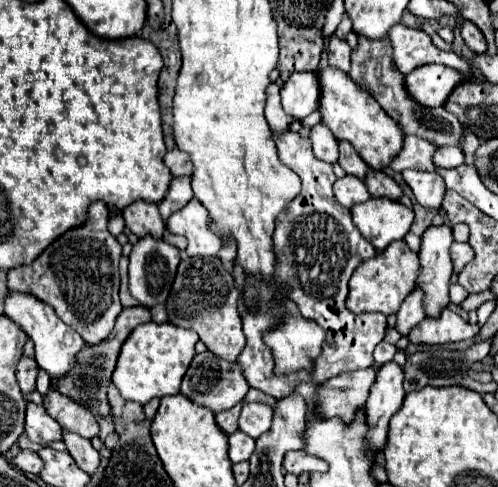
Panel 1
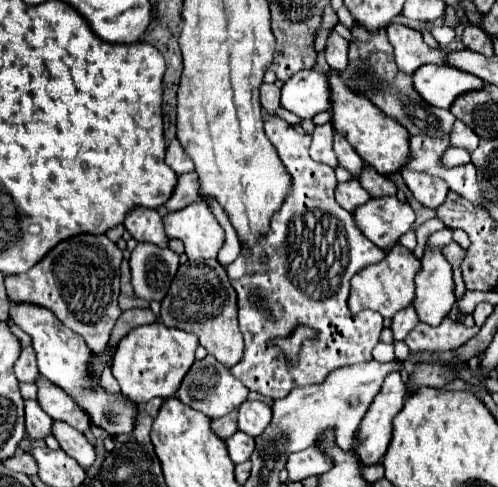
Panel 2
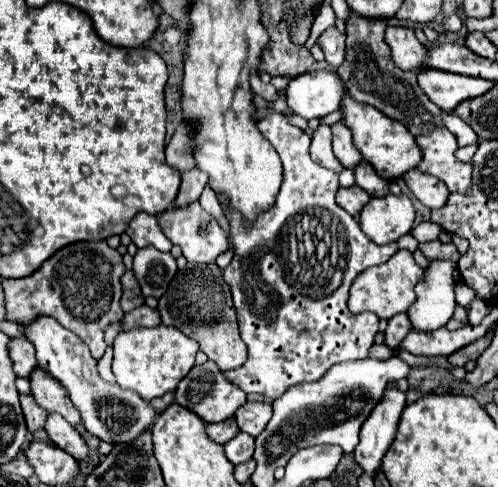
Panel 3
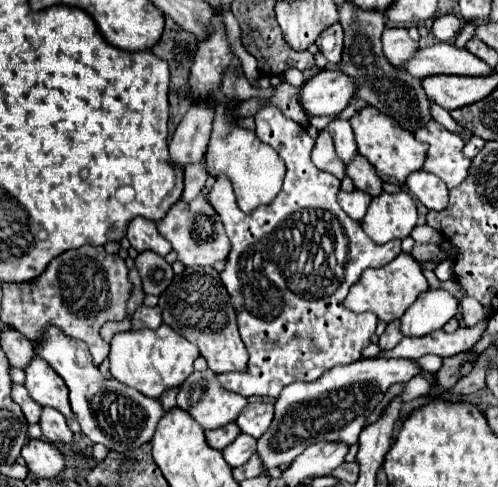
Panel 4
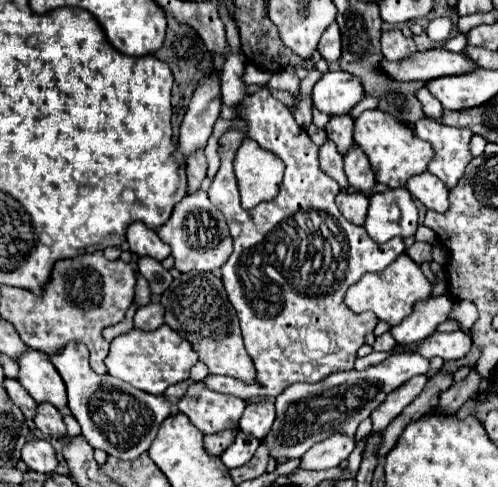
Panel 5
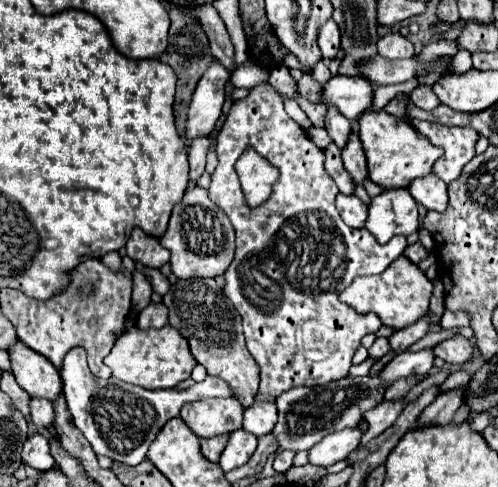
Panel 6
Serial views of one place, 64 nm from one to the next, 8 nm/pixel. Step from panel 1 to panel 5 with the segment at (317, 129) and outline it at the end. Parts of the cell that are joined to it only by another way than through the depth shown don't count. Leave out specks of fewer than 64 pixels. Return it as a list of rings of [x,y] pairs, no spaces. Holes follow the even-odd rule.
[[[326,140],[324,146],[320,148],[320,168],[340,184],[340,190],[346,190],[350,186],[346,176],[344,176],[342,156],[336,150],[336,144],[332,144],[332,140]]]

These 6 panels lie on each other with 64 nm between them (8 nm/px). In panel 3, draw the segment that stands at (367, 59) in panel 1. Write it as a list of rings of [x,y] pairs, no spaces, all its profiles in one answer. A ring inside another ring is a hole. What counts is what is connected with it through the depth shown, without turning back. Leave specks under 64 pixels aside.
[[[350,10],[350,18],[346,20],[346,60],[338,68],[338,74],[344,80],[350,96],[356,102],[364,102],[364,104],[378,108],[388,118],[398,120],[414,136],[418,136],[420,132],[430,132],[434,126],[442,126],[442,118],[440,118],[442,110],[436,104],[432,104],[432,100],[428,100],[428,96],[422,92],[422,88],[418,86],[418,80],[416,80],[416,72],[402,72],[400,68],[394,66],[388,46],[384,42],[384,28],[386,28],[384,20],[364,20],[362,16],[356,16],[356,12]]]

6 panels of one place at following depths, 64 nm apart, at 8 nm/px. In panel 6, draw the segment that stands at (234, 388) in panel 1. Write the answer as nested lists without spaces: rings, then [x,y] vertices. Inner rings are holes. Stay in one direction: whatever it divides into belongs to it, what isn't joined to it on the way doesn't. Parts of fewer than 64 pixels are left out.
[[[208,398],[186,404],[180,418],[198,438],[214,438],[242,428],[242,404],[236,398]]]

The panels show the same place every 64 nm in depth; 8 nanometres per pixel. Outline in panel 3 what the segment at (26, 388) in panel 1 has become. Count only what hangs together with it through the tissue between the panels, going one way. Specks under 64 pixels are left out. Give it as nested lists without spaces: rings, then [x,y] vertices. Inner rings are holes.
[[[26,336],[10,338],[8,350],[10,350],[10,356],[12,356],[12,364],[14,364],[16,376],[28,378],[32,374],[32,370],[36,368],[36,356],[34,356],[32,342],[28,342]]]

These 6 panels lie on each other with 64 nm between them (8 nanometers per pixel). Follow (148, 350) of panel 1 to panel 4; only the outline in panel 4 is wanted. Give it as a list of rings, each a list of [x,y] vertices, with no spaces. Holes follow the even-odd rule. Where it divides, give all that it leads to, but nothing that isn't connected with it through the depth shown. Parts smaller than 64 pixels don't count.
[[[162,324],[158,330],[128,330],[112,338],[110,374],[126,386],[140,390],[150,398],[158,398],[164,390],[180,386],[190,374],[192,364],[200,356],[198,348],[184,336]]]

